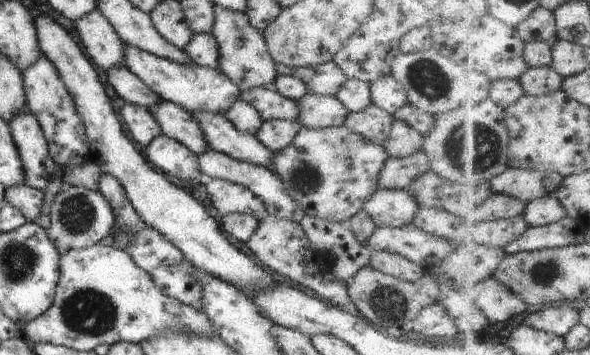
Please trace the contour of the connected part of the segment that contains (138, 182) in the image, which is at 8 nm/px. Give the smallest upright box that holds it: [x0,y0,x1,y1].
[34,16,274,291]

